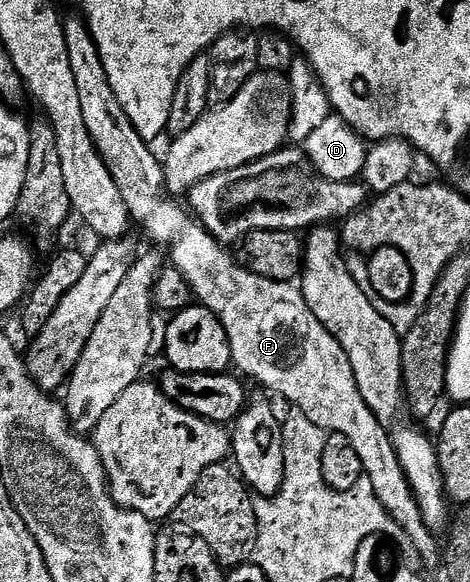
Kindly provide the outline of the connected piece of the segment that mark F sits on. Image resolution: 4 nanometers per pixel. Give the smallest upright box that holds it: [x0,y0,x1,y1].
[63,17,441,566]

